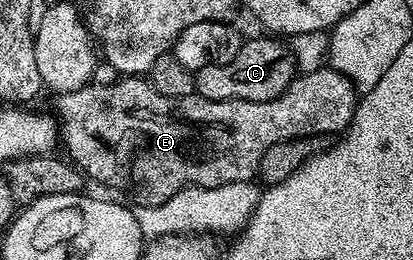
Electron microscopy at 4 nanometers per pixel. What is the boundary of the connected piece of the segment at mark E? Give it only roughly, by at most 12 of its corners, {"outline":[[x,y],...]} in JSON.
{"outline":[[143,76],[54,99],[88,179],[165,204],[249,182],[273,144],[338,135],[355,85],[166,98]]}

